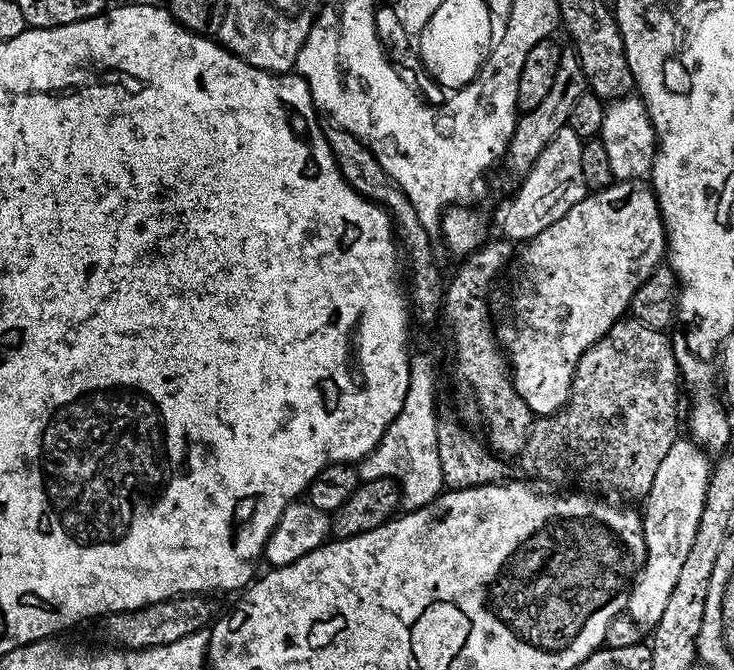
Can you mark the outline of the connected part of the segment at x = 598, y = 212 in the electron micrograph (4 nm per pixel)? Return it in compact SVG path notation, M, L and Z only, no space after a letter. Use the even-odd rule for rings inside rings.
M622 180L613 182L608 188L602 188L584 196L582 202L570 206L570 210L566 210L566 214L562 214L562 218L558 218L558 222L554 222L554 226L546 226L546 230L542 230L542 234L538 234L533 240L527 241L523 248L524 253L521 256L519 253L518 256L518 264L519 260L521 264L520 281L517 282L516 289L513 290L512 297L508 300L508 309L501 316L499 313L498 319L495 321L496 339L500 341L500 346L507 355L512 373L512 384L526 402L526 406L537 417L552 416L568 401L578 358L582 358L585 349L596 342L598 338L606 335L610 326L614 326L614 322L621 319L629 311L634 298L634 290L638 290L638 286L642 286L642 282L646 282L646 278L650 278L650 274L661 267L666 256L664 223L660 217L660 207L656 204L656 195L652 192L651 187L644 182Z

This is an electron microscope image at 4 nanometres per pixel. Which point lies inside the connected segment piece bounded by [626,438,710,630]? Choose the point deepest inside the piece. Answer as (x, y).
(673, 505)

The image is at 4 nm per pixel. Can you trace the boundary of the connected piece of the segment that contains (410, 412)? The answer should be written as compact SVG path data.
M420 352L409 359L410 386L406 390L406 402L398 410L398 418L390 422L386 434L374 446L370 455L359 461L358 471L361 481L374 478L390 478L400 487L400 503L411 510L426 506L435 500L445 487L442 478L442 462L438 458L438 426L436 416L436 372L432 369L432 360L426 353Z

